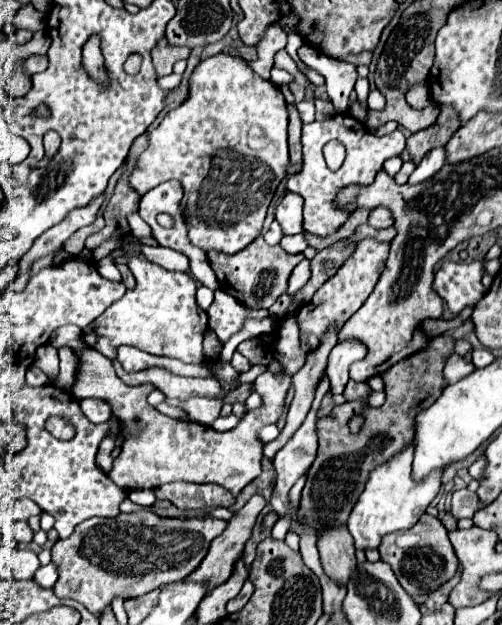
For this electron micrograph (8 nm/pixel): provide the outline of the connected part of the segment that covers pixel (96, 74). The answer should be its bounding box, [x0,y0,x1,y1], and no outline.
[82,37,108,85]

